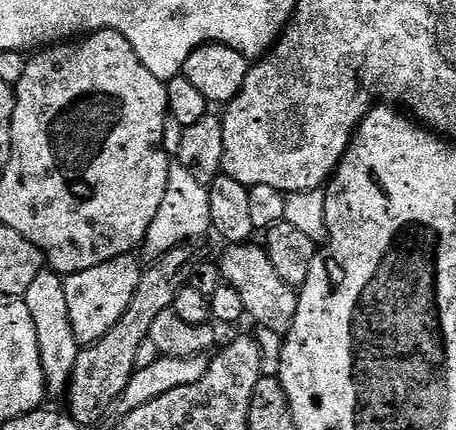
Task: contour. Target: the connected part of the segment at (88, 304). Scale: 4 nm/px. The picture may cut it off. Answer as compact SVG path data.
M131 254L94 265L94 269L82 269L82 273L63 276L70 325L74 325L74 337L80 344L97 343L118 325L122 313L126 313L126 305L130 305L130 297L134 297L134 289L138 289L141 270L141 260Z

